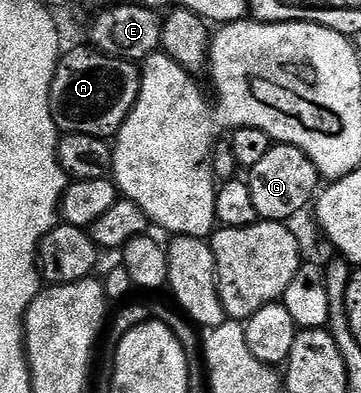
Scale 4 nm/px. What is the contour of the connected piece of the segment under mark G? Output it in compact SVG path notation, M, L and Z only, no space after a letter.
M285 143L272 145L266 157L247 172L246 182L250 189L250 198L254 200L254 209L258 209L258 220L266 223L288 223L317 198L322 187L322 177L302 149Z

